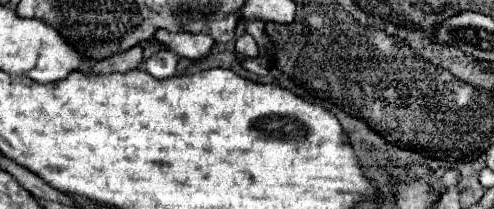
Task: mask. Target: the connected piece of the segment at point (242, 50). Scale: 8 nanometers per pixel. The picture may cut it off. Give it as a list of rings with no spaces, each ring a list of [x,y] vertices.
[[[243,34],[237,38],[235,42],[235,50],[237,50],[237,60],[245,60],[245,58],[255,58],[257,56],[257,44],[253,40],[251,34]]]

